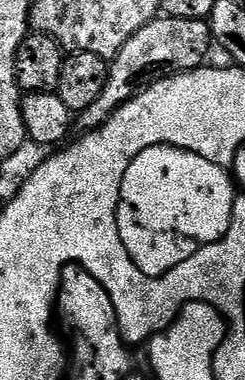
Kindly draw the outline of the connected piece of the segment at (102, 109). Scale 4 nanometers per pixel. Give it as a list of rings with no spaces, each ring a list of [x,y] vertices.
[[[157,17],[149,25],[137,29],[129,41],[110,60],[105,89],[101,97],[89,105],[89,109],[78,112],[73,127],[76,132],[97,131],[109,121],[117,108],[134,99],[145,84],[150,85],[156,79],[165,79],[168,75],[181,75],[185,71],[198,71],[208,62],[207,50],[212,50],[211,24],[206,19],[172,19]]]

